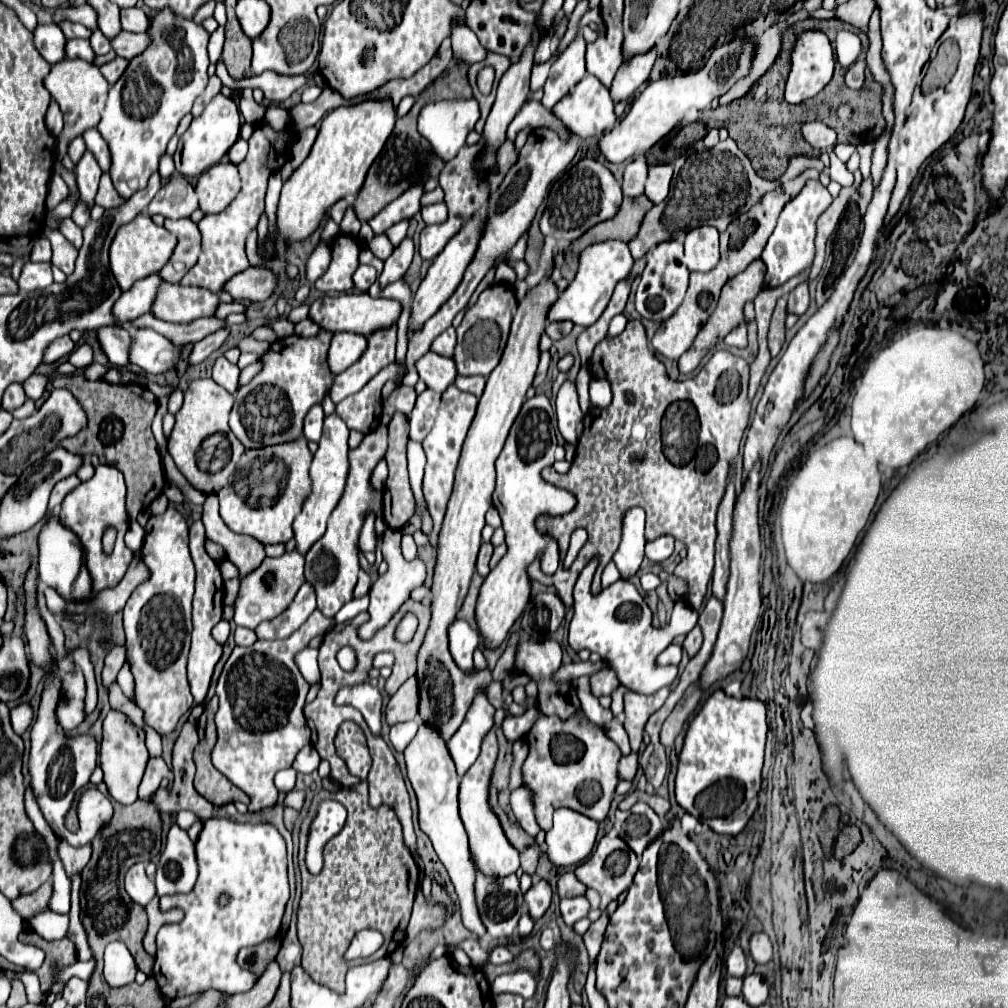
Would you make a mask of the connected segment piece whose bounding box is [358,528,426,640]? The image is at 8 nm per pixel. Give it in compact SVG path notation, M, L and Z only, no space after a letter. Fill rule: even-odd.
M386 528L384 540L382 540L382 546L380 546L380 548L382 548L384 562L388 564L388 572L382 574L382 576L372 584L372 588L370 588L370 608L368 608L370 620L368 620L366 624L362 624L360 630L358 630L358 636L364 638L364 640L372 638L372 636L378 632L378 628L384 628L384 626L392 620L392 616L400 610L400 606L410 598L410 592L412 592L414 588L418 588L418 586L422 586L424 580L426 580L426 564L424 564L422 560L418 560L418 558L412 560L412 562L404 560L402 548L400 548L400 538L402 538L400 530Z

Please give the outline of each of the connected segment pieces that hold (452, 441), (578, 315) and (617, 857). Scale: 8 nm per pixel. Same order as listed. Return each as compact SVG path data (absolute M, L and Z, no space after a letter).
M450 386L444 394L442 394L442 404L438 410L438 418L434 428L430 430L430 434L426 436L426 440L422 442L424 452L428 456L428 464L426 464L426 474L424 474L424 496L428 502L428 510L434 522L434 528L430 532L430 544L434 546L444 522L444 512L446 512L446 504L450 500L452 488L454 488L454 474L456 474L456 464L460 458L460 450L466 438L466 432L474 420L476 414L476 406L478 406L478 398L474 394L462 392L456 386Z
M608 240L608 242L598 242L588 246L580 256L580 268L574 282L570 282L570 286L560 294L556 304L550 308L548 322L570 320L578 326L592 326L608 306L608 300L616 284L630 276L632 266L634 266L634 258L626 242Z
M606 834L598 846L594 848L594 852L588 856L588 860L584 860L576 870L574 874L578 876L578 880L582 884L586 884L588 888L594 888L600 892L602 896L602 902L600 902L600 908L604 910L612 900L616 900L622 892L626 892L632 884L632 878L638 870L638 856L628 848L628 844L624 840L620 840L620 836L614 836L614 834Z

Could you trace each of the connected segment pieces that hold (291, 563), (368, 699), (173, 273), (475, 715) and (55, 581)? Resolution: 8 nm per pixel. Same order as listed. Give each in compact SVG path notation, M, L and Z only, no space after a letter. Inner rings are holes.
M294 548L280 558L264 558L262 564L248 576L240 578L240 590L234 602L234 622L236 626L256 628L260 622L282 614L294 600L298 588L304 584L304 556Z
M358 684L358 686L343 686L336 694L334 703L337 706L352 704L358 708L370 726L372 734L382 734L382 692L378 688L372 688L370 684Z
M180 218L180 220L166 220L164 224L176 238L178 246L168 260L168 264L162 268L160 276L168 282L180 282L182 276L196 264L198 254L200 254L200 230L198 224L192 222L190 218Z
M477 694L462 722L462 726L454 732L448 742L450 754L456 762L458 776L464 776L466 770L476 762L480 754L480 742L494 726L494 707L489 704L485 694Z
M58 516L50 518L46 526L40 532L40 542L38 542L38 572L40 580L54 588L64 600L86 600L92 596L92 582L90 574L84 564L84 554L78 538L72 534L72 530L64 528L58 522Z

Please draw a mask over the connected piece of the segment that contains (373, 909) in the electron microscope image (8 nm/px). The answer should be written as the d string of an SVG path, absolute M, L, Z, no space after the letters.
M362 780L360 784L352 786L352 788L342 788L340 792L332 794L332 792L318 792L312 800L312 806L308 810L308 816L304 818L312 822L312 816L316 816L316 806L320 806L322 800L336 800L340 802L346 810L348 810L348 820L344 824L344 828L332 838L328 840L328 844L324 846L324 868L320 874L310 874L306 864L304 864L304 854L306 848L300 850L300 870L302 870L302 898L300 898L300 910L298 910L298 938L302 944L302 968L312 976L314 982L324 984L336 992L344 992L344 978L348 968L362 964L366 960L346 960L344 952L350 946L352 936L358 930L364 928L372 928L382 932L384 936L384 944L380 948L380 956L390 956L406 938L406 924L412 912L412 902L414 902L414 894L418 890L418 874L420 868L416 866L412 854L406 850L404 840L402 840L402 826L396 818L396 814L392 812L392 808L388 806L380 806L380 808L372 808L368 804L368 784L366 780Z

